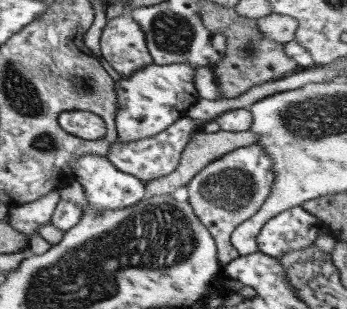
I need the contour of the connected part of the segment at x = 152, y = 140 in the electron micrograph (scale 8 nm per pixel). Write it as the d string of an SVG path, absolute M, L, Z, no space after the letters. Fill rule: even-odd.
M183 116L173 122L164 132L155 136L149 136L141 140L122 140L122 142L116 140L110 146L107 158L121 172L129 173L131 176L135 176L135 178L145 182L167 176L178 167L182 152L187 143L193 135L203 130L204 124L203 120L193 120Z

